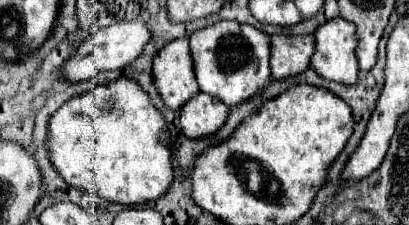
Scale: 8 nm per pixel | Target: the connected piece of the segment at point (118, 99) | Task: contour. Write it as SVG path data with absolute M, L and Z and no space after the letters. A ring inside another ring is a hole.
M118 79L66 101L48 121L48 159L74 189L98 193L122 205L158 199L170 185L170 137L166 121L138 83Z

